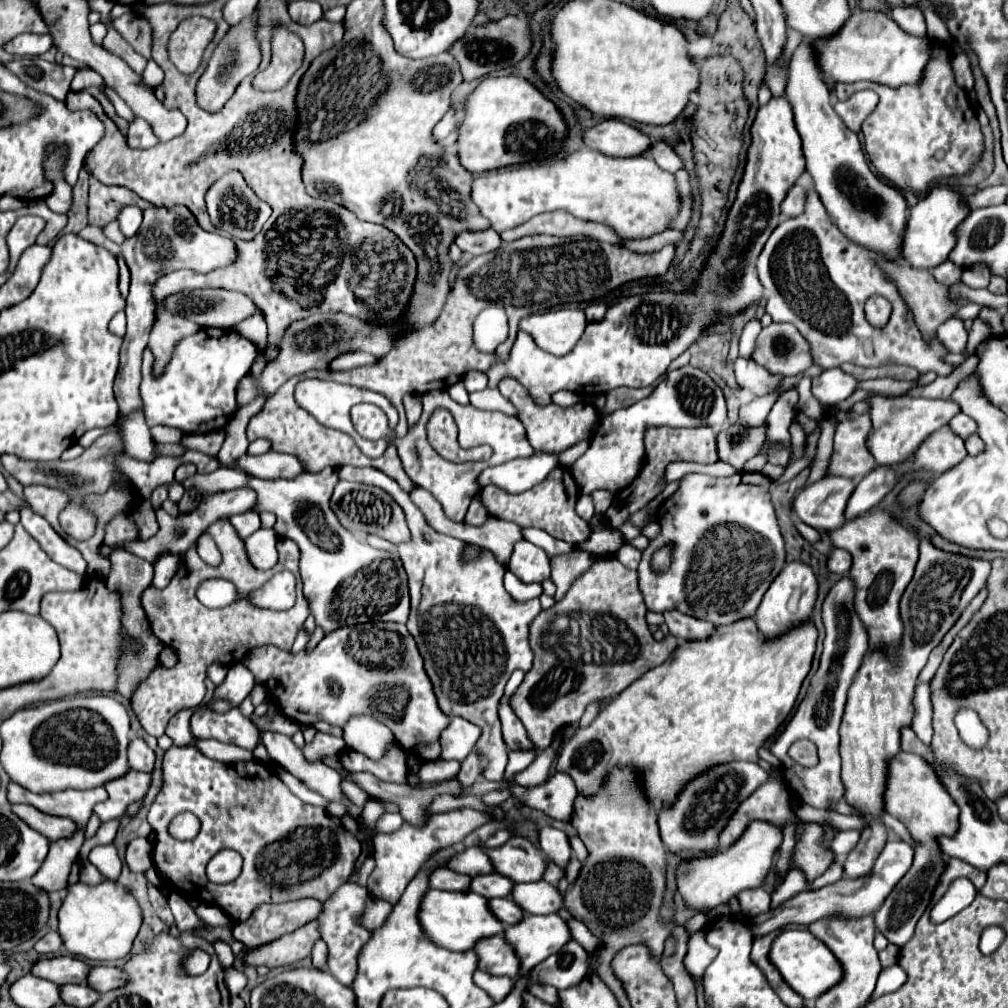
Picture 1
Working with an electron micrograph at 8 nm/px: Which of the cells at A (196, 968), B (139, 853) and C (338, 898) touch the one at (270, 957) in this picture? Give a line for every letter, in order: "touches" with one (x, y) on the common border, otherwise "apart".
A: apart
B: apart
C: touches (319, 928)

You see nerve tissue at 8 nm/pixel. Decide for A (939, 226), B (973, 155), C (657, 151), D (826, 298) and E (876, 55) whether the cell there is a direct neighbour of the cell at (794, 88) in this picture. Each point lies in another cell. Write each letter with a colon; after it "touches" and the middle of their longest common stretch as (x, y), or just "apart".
A: touches (903, 233)
B: touches (865, 155)
C: apart
D: touches (831, 218)
E: touches (817, 62)

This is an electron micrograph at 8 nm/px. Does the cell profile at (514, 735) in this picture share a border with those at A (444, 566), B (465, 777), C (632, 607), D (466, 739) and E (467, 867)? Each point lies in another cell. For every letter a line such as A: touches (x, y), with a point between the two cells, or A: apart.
A: touches (500, 724)
B: apart
C: touches (521, 723)
D: apart
E: apart

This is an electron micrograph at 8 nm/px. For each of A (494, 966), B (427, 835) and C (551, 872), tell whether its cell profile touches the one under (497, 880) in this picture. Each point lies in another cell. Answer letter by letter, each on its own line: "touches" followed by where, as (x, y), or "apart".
A: apart
B: apart
C: apart

